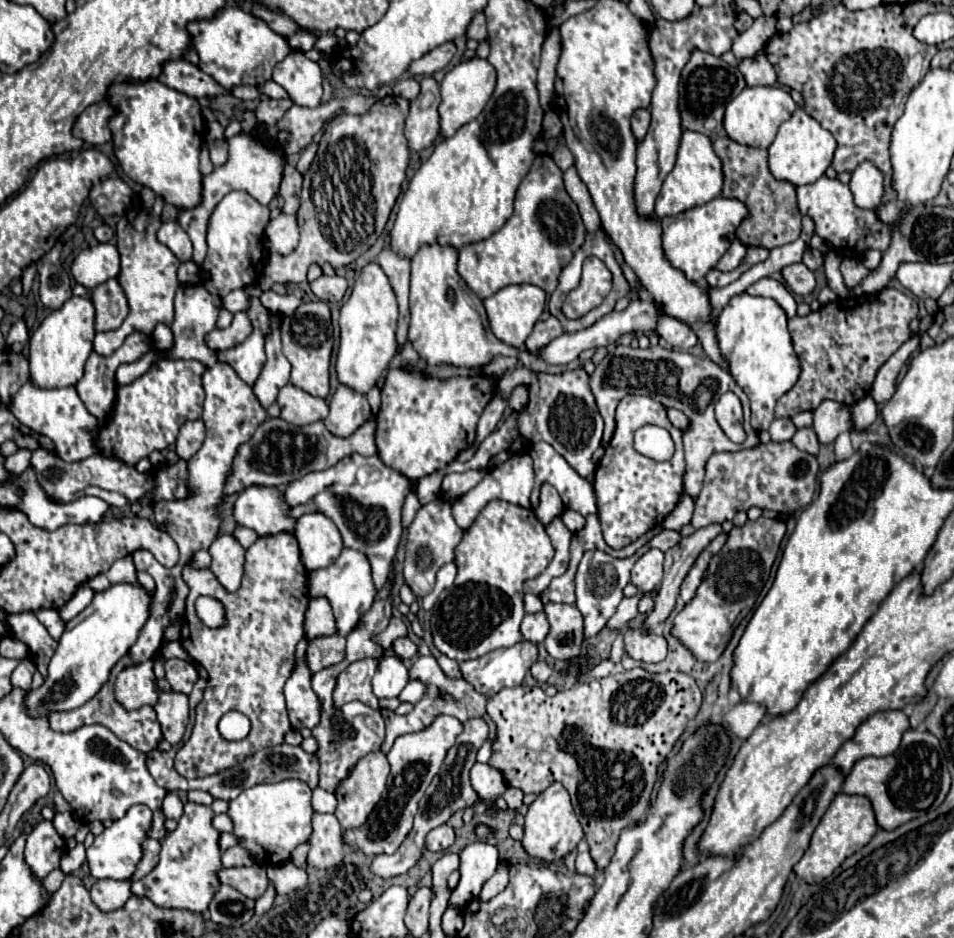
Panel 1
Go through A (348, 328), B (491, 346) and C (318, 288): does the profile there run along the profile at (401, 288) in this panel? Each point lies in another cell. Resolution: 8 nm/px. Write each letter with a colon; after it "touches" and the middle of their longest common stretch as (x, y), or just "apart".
A: touches (396, 301)
B: touches (408, 301)
C: apart

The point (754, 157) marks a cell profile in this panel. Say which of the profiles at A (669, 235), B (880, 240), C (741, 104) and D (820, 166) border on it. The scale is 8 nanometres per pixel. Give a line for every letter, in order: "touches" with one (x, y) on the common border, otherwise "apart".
A: touches (743, 204)
B: touches (796, 202)
C: touches (746, 144)
D: touches (773, 175)

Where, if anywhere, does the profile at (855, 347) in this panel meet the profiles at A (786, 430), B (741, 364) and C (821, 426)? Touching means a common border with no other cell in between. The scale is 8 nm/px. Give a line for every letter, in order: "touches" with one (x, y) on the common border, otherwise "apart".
A: touches (782, 416)
B: touches (799, 366)
C: touches (831, 400)

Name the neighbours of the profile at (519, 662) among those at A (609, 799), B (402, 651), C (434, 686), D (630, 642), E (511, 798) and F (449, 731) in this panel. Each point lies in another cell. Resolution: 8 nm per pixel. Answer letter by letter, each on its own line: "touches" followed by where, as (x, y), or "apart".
A: touches (504, 688)
B: apart
C: touches (474, 688)
D: apart
E: apart
F: apart

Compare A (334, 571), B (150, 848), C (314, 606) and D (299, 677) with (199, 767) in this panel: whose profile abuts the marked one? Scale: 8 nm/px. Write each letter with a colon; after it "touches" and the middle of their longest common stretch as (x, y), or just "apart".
A: touches (307, 585)
B: apart
C: touches (304, 618)
D: touches (285, 683)

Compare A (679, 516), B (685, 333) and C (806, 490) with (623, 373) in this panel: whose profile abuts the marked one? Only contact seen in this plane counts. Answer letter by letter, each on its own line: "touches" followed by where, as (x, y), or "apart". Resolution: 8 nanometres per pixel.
A: touches (689, 494)
B: touches (682, 349)
C: touches (719, 451)

